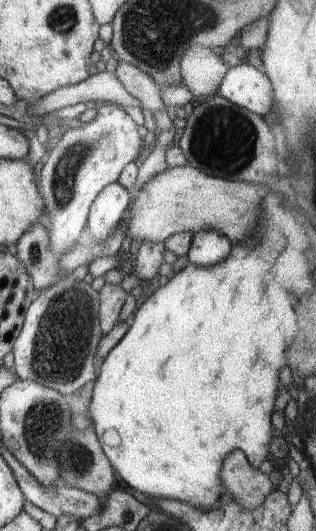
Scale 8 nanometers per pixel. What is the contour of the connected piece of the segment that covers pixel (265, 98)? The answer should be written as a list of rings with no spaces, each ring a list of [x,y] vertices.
[[[246,61],[225,72],[215,95],[260,117],[271,110],[274,98],[268,77]]]

